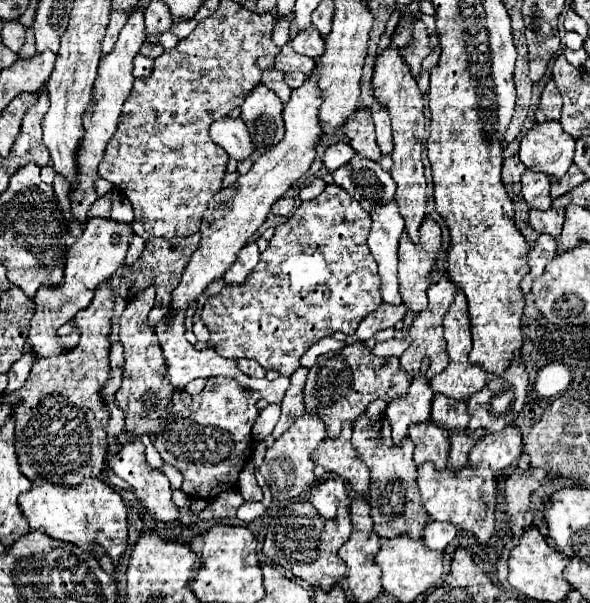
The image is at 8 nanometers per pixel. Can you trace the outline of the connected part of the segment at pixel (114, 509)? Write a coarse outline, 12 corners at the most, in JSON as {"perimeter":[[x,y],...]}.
{"perimeter":[[97,478],[37,480],[19,496],[33,530],[113,564],[127,548],[127,508]]}

